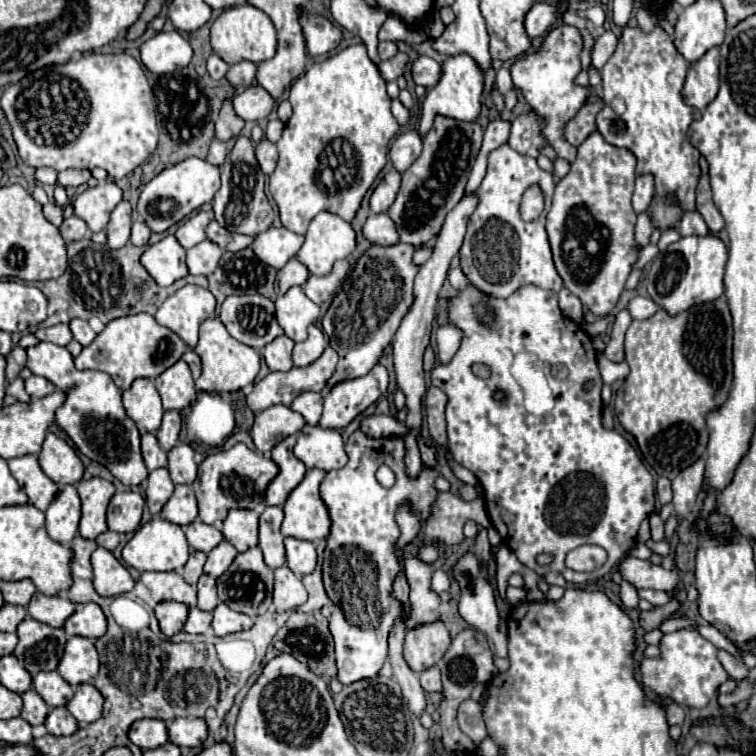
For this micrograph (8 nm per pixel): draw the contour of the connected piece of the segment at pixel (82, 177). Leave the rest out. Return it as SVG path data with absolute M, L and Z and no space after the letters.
M67 169L57 175L57 183L63 187L79 187L81 183L87 183L91 177L89 171L83 169Z

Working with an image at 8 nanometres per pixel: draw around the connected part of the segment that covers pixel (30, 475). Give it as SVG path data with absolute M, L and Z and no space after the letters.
M23 455L17 459L9 459L9 471L27 493L29 503L37 509L45 511L49 503L55 499L59 487L43 473L35 455Z

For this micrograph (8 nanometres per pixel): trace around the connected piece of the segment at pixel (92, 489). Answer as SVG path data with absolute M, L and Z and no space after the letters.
M93 477L93 479L83 479L77 483L77 493L83 503L81 511L81 521L79 521L79 535L83 539L97 539L101 533L107 531L105 523L105 511L107 503L115 493L113 483Z

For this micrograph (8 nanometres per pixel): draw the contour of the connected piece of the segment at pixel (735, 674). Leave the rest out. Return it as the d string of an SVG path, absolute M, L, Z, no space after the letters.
M725 651L719 653L719 661L725 667L725 671L729 673L729 677L735 679L735 681L743 681L747 677L747 673L749 673L749 669L737 657L733 657L733 655L725 653Z

